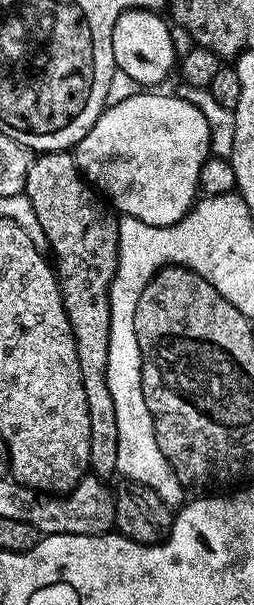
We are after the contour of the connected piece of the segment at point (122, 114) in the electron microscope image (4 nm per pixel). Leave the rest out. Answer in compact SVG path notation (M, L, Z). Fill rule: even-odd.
M141 92L130 96L130 100L122 100L122 104L114 104L113 106L105 108L98 116L96 123L90 128L90 132L86 132L86 136L82 136L82 140L74 147L74 157L76 167L79 168L80 173L84 175L85 179L87 179L121 215L137 218L146 224L169 226L185 218L188 215L188 211L192 209L194 203L197 201L198 193L196 194L196 185L200 182L200 173L204 170L204 161L210 158L212 145L210 144L210 128L207 127L206 118L198 107L192 103L188 103L185 99L180 99L175 92L168 92L168 94L156 93L160 92Z

